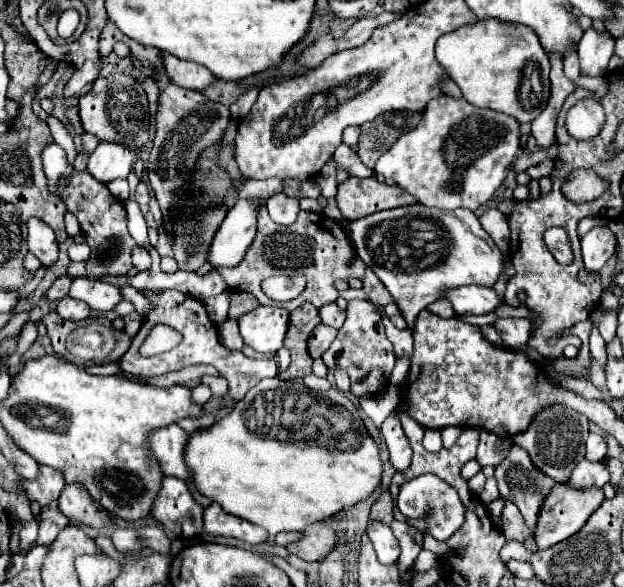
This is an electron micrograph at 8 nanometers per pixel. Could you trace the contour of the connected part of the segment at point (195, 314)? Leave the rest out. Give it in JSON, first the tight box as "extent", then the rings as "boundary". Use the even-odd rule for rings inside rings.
{"extent":[121,289,277,401],"boundary":[[[165,289],[165,291],[141,291],[141,293],[149,299],[151,309],[149,309],[139,333],[133,337],[131,347],[121,357],[121,369],[123,371],[133,373],[133,375],[141,375],[141,377],[157,377],[157,375],[165,375],[169,371],[179,371],[179,369],[189,367],[189,365],[201,365],[201,363],[213,365],[219,371],[219,375],[229,381],[229,397],[231,397],[231,401],[241,401],[245,397],[245,393],[251,387],[255,387],[261,379],[277,375],[277,365],[275,365],[273,359],[249,359],[243,353],[233,353],[233,351],[225,349],[225,347],[221,347],[221,343],[217,339],[217,327],[209,319],[209,315],[207,315],[207,311],[205,311],[201,301],[197,301],[193,297],[187,297],[181,291],[169,291],[169,289]],[[155,323],[171,325],[173,329],[177,329],[183,335],[183,341],[175,349],[171,349],[167,353],[161,353],[161,355],[155,355],[155,357],[143,357],[139,353],[139,345],[147,337],[149,329]]]}

